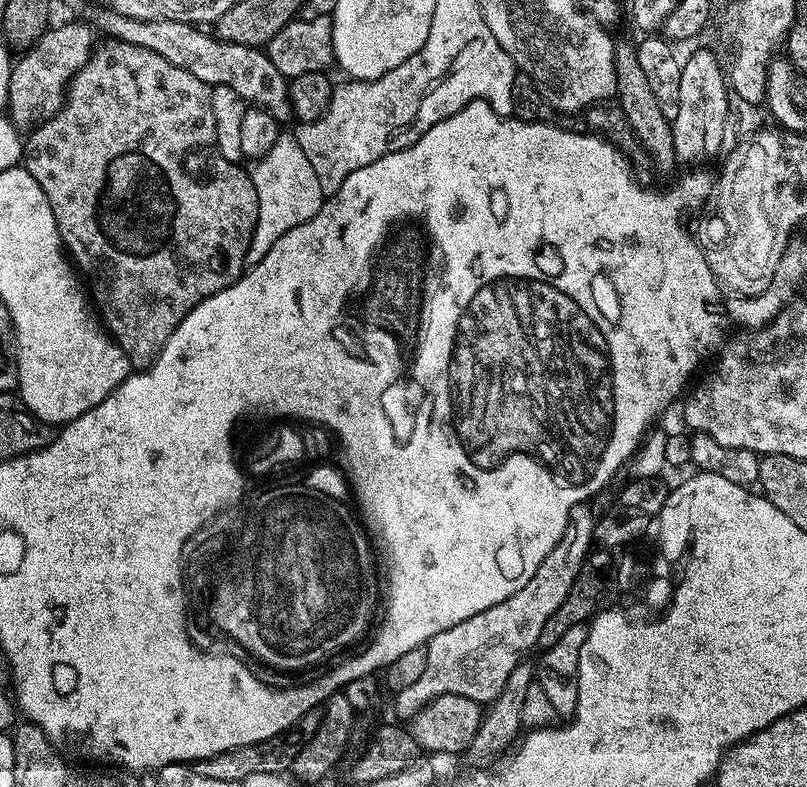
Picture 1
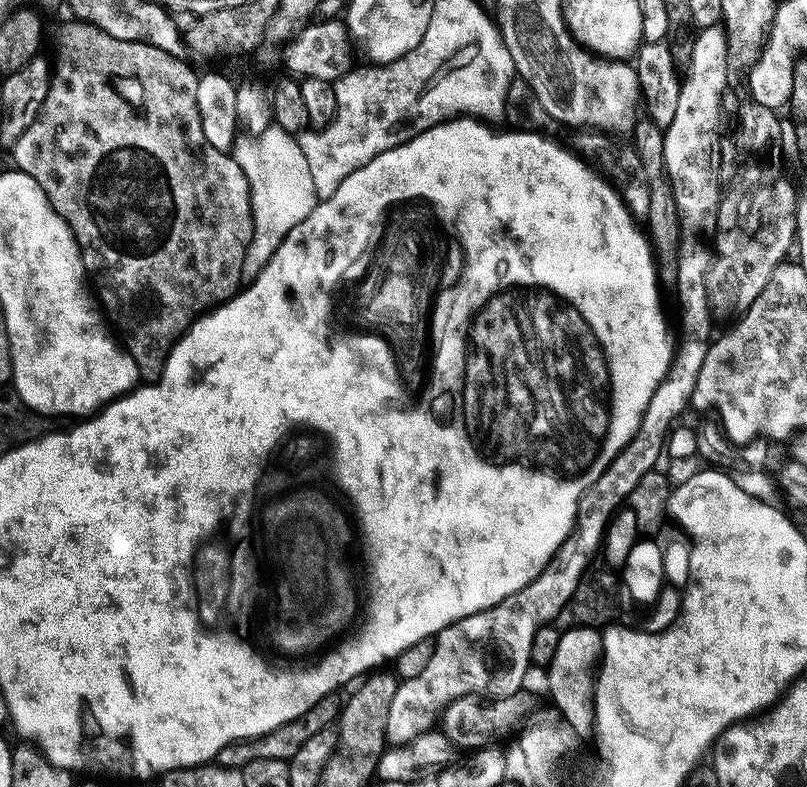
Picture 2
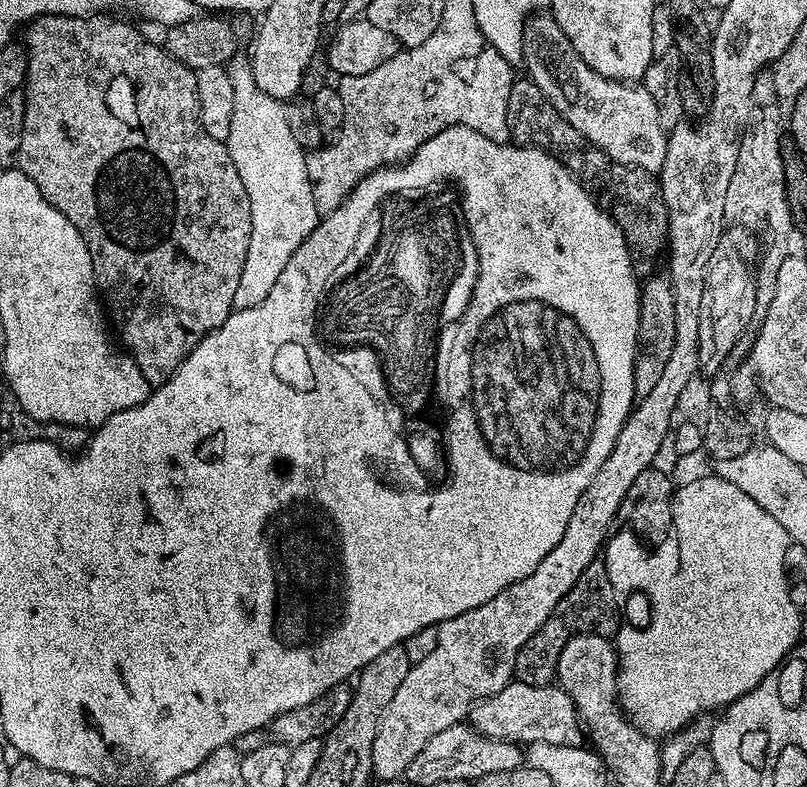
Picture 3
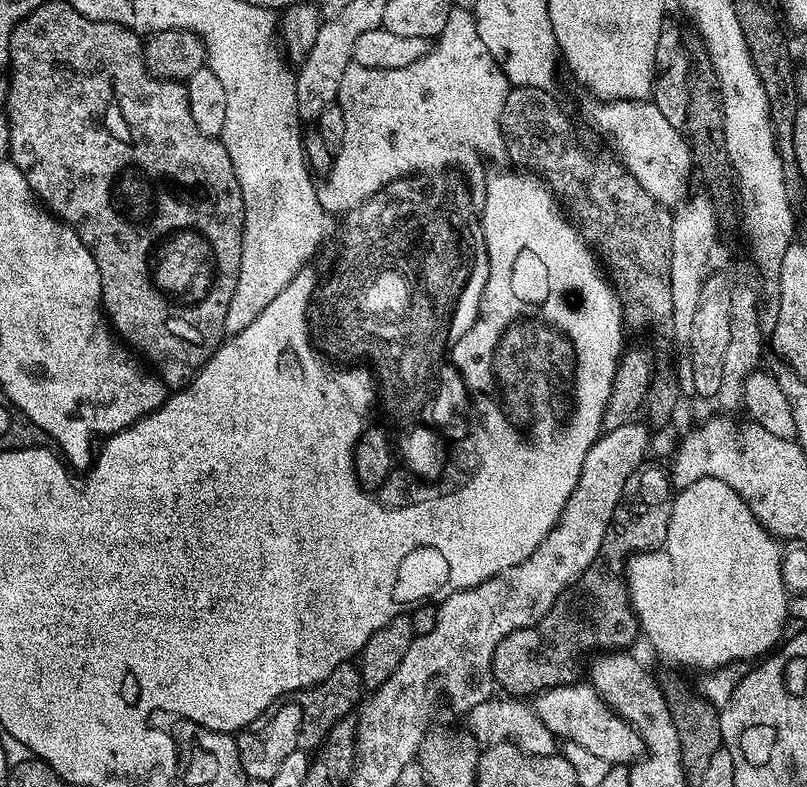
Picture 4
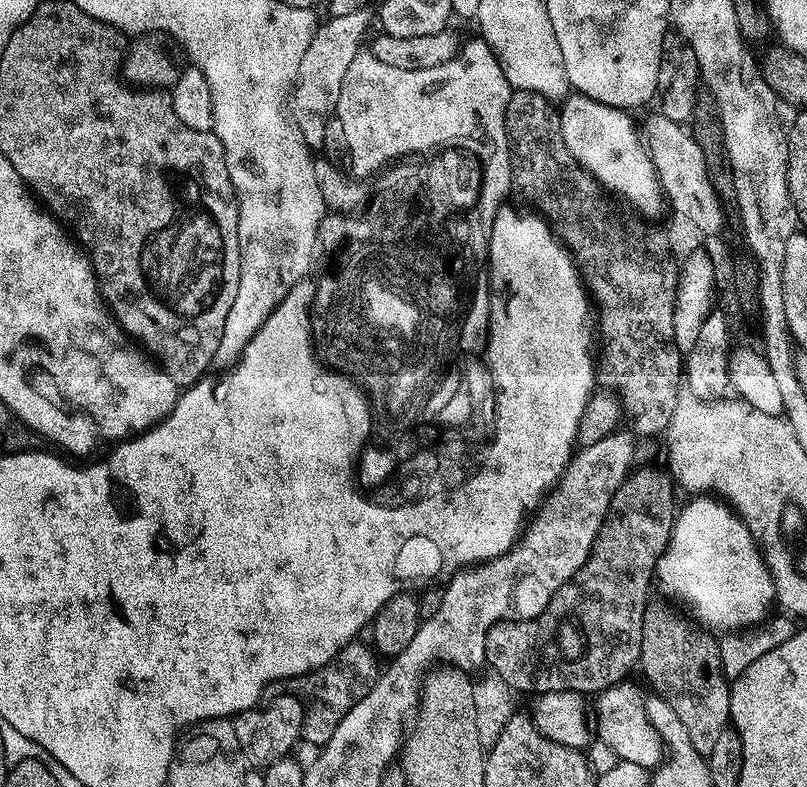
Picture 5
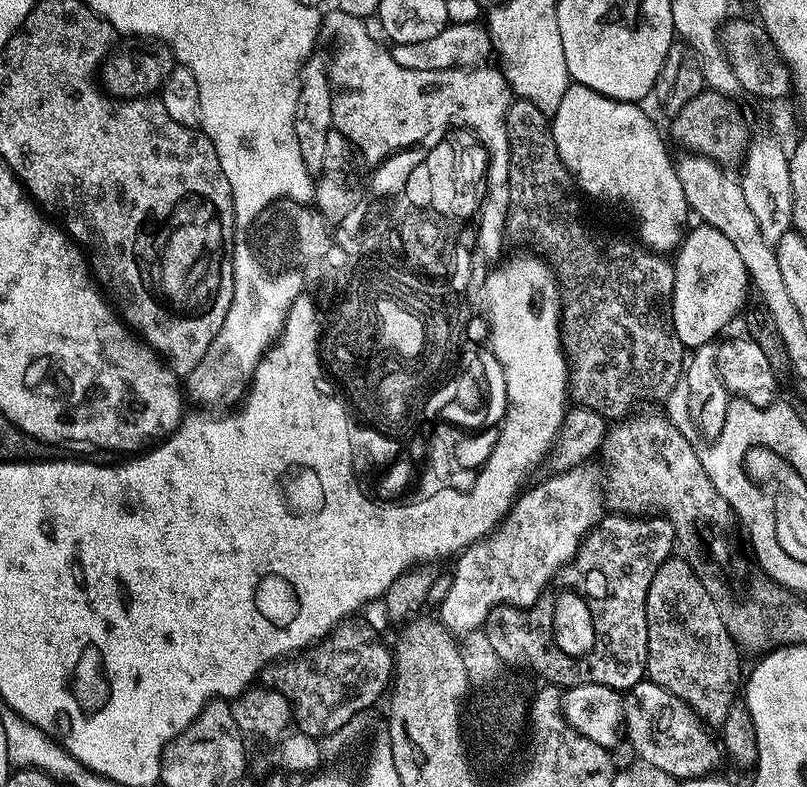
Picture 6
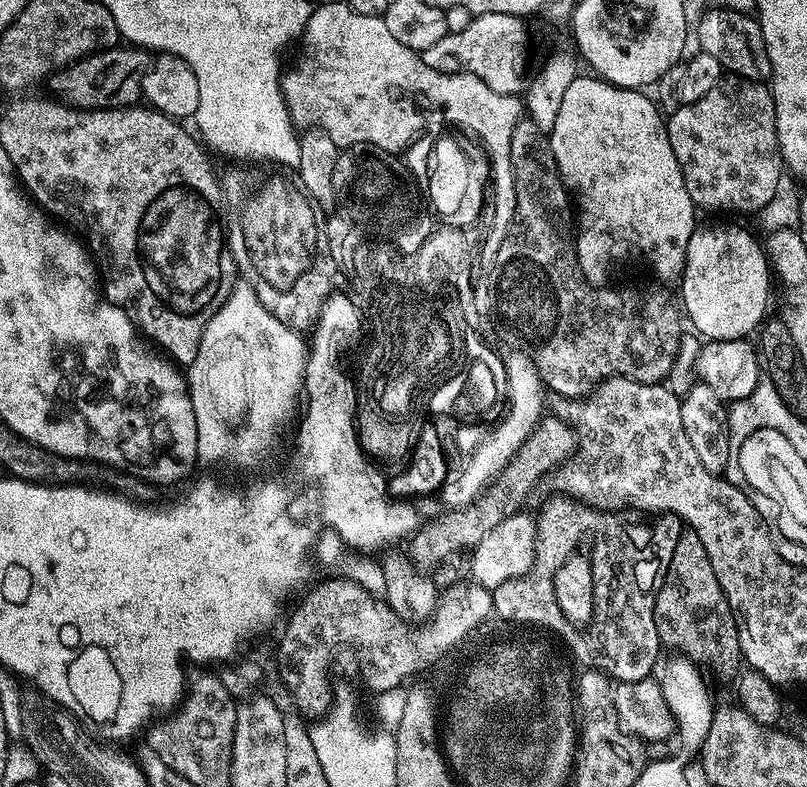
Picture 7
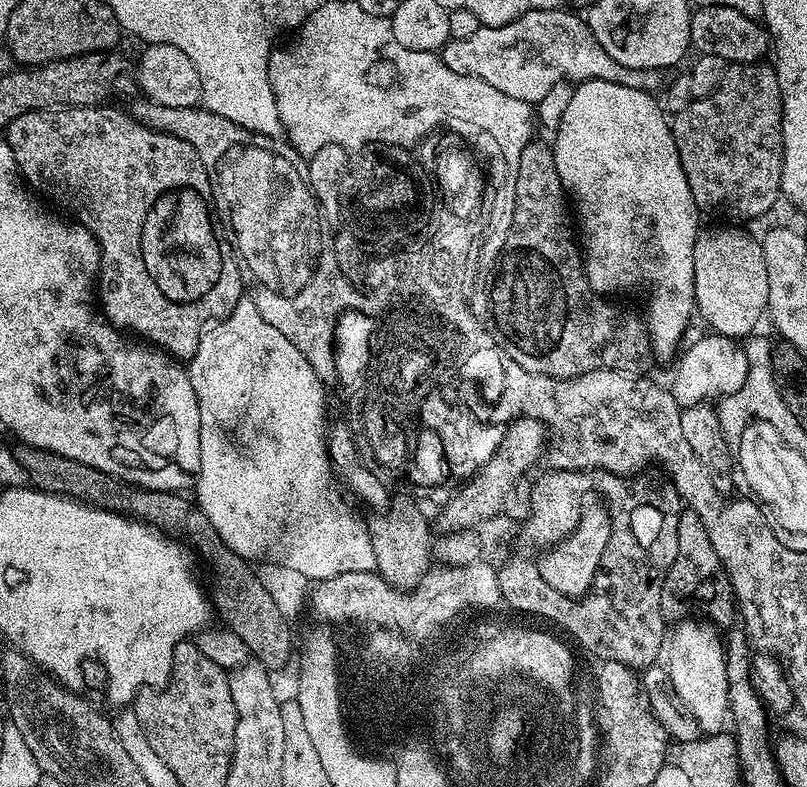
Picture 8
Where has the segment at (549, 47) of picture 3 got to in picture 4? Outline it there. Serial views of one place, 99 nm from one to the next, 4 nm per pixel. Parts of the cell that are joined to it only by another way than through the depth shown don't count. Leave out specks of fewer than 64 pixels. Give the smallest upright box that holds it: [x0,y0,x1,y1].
[584,100,694,206]

